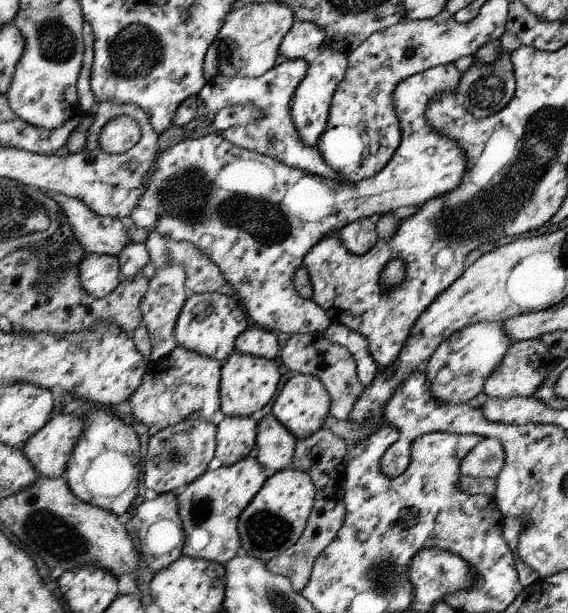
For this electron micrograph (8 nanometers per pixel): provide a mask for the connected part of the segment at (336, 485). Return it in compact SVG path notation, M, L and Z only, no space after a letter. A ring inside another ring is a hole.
M320 429L320 431L313 433L310 437L305 440L297 440L295 452L293 455L293 467L297 470L303 471L310 475L311 480L315 484L316 499L314 509L311 513L311 519L307 521L306 528L303 529L303 535L299 537L298 543L292 548L288 548L286 552L281 553L274 559L266 563L267 568L272 573L283 575L292 582L292 587L297 591L301 592L306 584L309 582L313 563L316 558L334 541L336 533L342 527L345 516L345 505L344 505L344 492L346 491L346 475L347 475L347 453L350 447L346 445L346 442L335 435L331 430Z

